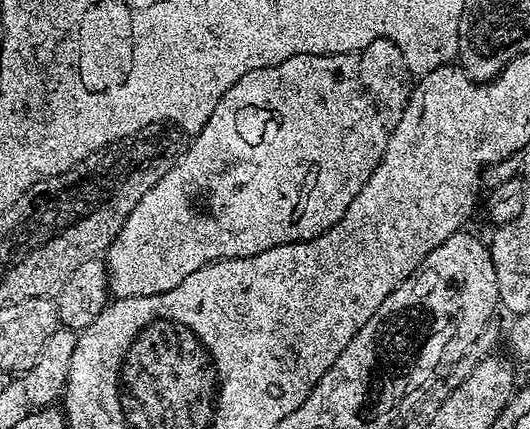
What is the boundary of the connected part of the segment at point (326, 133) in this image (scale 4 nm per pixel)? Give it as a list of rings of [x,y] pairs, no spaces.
[[[379,38],[361,45],[354,68],[350,65],[352,56],[349,52],[301,52],[279,64],[253,68],[251,72],[244,74],[244,78],[240,78],[240,82],[233,84],[220,98],[216,110],[212,110],[212,118],[208,118],[206,125],[189,141],[186,153],[176,161],[172,170],[168,170],[168,174],[164,174],[164,178],[160,178],[160,182],[156,182],[156,186],[152,186],[152,190],[148,190],[148,194],[140,198],[136,210],[128,214],[117,241],[108,249],[109,271],[115,277],[123,276],[126,280],[177,282],[207,263],[211,255],[209,252],[213,248],[218,248],[237,236],[250,236],[253,232],[282,232],[285,228],[299,228],[302,231],[299,233],[302,234],[317,234],[335,224],[344,210],[352,206],[352,198],[360,194],[376,166],[386,157],[390,139],[412,99],[412,80],[410,84],[410,68],[406,65],[406,56],[396,41],[385,39]]]

